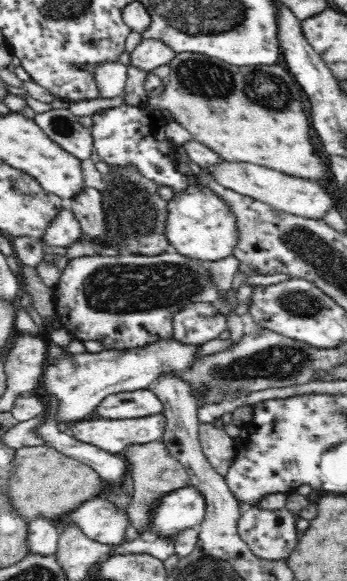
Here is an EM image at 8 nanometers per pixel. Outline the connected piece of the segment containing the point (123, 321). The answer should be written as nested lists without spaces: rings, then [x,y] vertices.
[[[122,253],[114,257],[84,255],[70,259],[62,269],[60,281],[53,289],[53,303],[65,334],[76,340],[97,340],[104,349],[126,349],[152,340],[173,336],[173,317],[184,305],[192,302],[214,302],[219,305],[217,291],[209,281],[208,263],[194,261],[176,253],[144,256]]]

